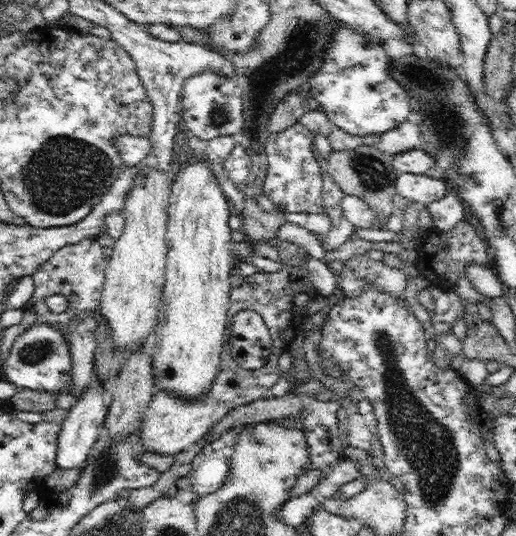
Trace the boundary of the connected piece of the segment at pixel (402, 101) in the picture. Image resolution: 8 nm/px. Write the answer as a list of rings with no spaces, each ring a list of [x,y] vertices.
[[[335,20],[335,31],[331,35],[331,43],[325,49],[323,65],[317,73],[311,75],[306,85],[311,96],[311,104],[323,110],[329,121],[349,135],[381,134],[389,129],[395,129],[401,122],[408,121],[411,96],[390,76],[390,61],[381,43],[371,42],[354,27]]]

